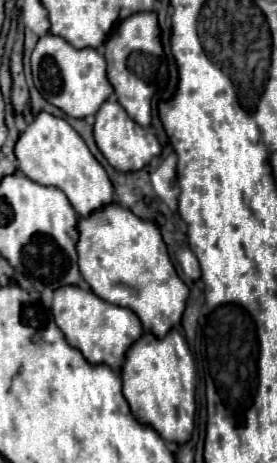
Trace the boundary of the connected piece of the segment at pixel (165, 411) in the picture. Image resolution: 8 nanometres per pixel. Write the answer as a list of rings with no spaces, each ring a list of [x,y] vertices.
[[[170,330],[166,338],[156,338],[150,332],[144,332],[142,338],[128,350],[120,376],[130,410],[142,426],[154,428],[166,442],[186,444],[192,438],[196,414],[196,372],[188,344],[178,330]]]

